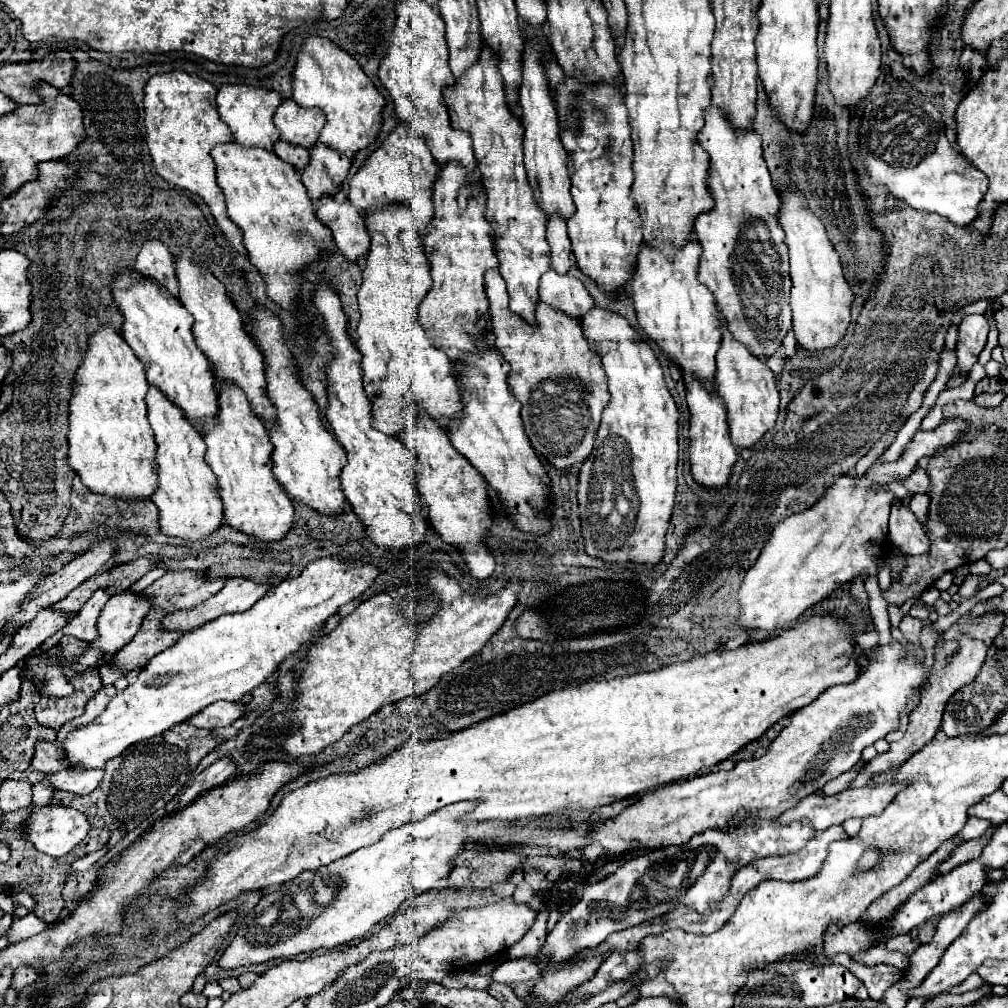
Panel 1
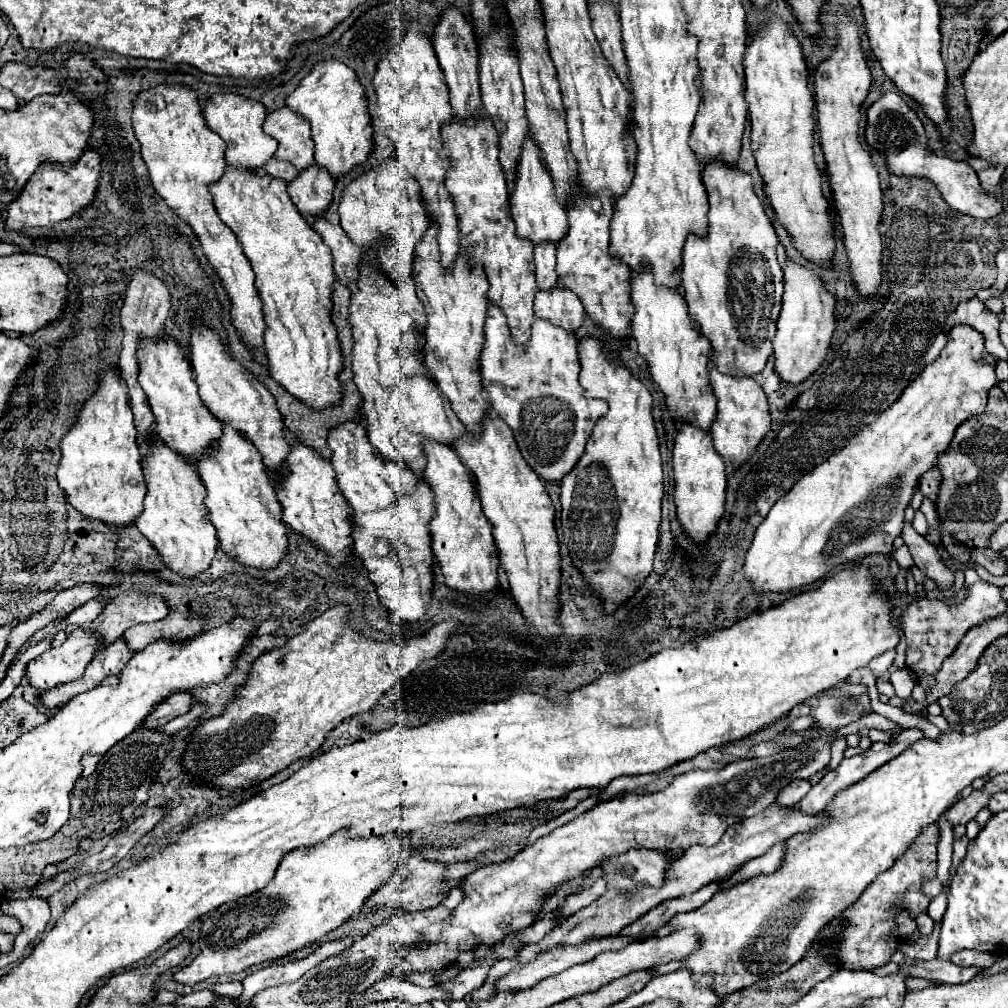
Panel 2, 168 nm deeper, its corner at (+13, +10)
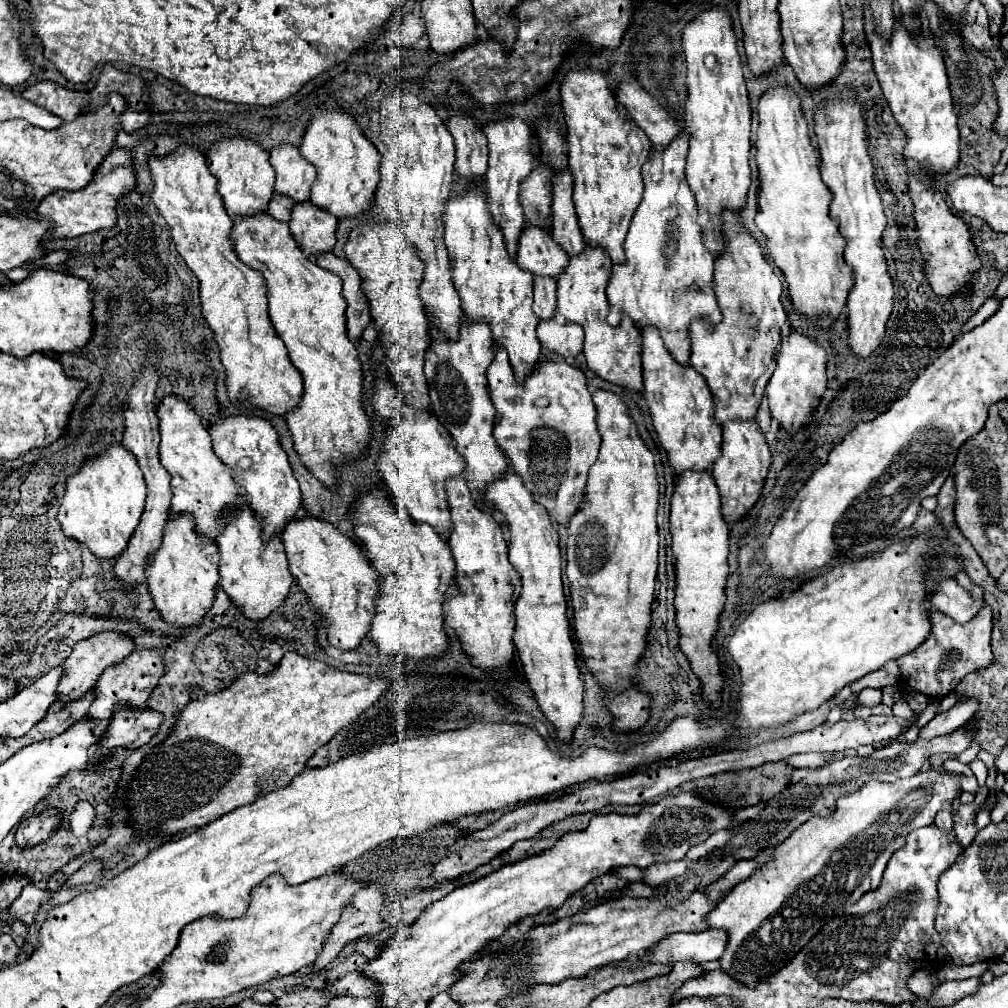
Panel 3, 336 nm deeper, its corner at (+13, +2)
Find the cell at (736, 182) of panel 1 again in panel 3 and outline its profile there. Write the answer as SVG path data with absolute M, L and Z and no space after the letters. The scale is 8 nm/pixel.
M723 212L723 232L725 232L725 252L717 256L715 260L715 284L713 292L717 296L723 320L715 326L709 328L705 320L693 322L691 324L691 366L705 378L711 396L713 396L713 422L717 426L723 426L727 420L755 420L757 408L761 404L763 392L767 382L773 376L775 370L775 358L781 346L781 328L785 324L785 310L781 306L781 292L783 286L773 272L773 266L767 262L765 252L761 244L747 234L745 226L741 224L741 218L731 212Z

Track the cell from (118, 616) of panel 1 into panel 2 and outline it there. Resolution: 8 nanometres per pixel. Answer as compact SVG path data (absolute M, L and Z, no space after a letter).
M79 626L67 636L67 640L59 648L51 648L51 650L43 652L41 656L37 656L35 660L31 660L27 664L29 682L33 686L37 686L41 692L47 692L47 690L55 688L57 684L77 680L83 676L87 664L93 660L93 656L99 652L99 648L101 648L101 636L97 636L97 632L89 632Z

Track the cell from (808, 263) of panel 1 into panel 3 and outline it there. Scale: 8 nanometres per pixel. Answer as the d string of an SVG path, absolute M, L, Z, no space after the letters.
M789 334L779 354L781 356L777 358L777 368L773 372L773 378L765 388L765 396L769 398L771 418L787 434L795 436L797 430L807 422L811 412L819 406L819 400L827 388L827 376L825 376L827 354L819 344L815 344L803 334Z

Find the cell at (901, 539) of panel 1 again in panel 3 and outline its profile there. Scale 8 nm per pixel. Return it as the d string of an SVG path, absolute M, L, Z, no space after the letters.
M955 578L943 580L937 584L937 592L931 596L933 612L943 612L955 622L969 622L981 608L983 600L975 600L969 590L961 588Z

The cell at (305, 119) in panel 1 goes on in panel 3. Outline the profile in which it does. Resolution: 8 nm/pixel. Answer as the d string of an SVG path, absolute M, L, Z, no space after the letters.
M277 146L269 158L271 166L275 168L275 192L289 196L293 202L301 204L309 200L309 190L315 180L315 168L305 162L293 146Z

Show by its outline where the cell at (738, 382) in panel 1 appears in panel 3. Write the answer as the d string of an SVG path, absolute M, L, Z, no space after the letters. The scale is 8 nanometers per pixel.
M729 420L723 424L723 446L721 446L721 458L713 464L713 480L721 494L721 514L723 520L737 522L743 520L749 510L755 506L755 502L761 496L767 472L771 466L771 454L769 446L765 442L765 436L761 434L757 420Z

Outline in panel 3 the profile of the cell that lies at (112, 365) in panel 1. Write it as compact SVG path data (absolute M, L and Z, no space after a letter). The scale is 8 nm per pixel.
M113 444L109 452L87 460L77 474L69 476L57 520L67 538L87 544L99 560L111 560L127 548L129 538L141 520L145 498L147 490L141 468L121 444Z

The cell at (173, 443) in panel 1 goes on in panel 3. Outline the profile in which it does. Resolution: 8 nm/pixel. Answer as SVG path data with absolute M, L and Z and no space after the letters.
M169 516L161 552L153 556L153 564L149 564L149 572L145 574L155 610L175 628L199 628L213 606L215 588L219 584L217 544L193 534L191 524L193 520L189 520L189 516Z

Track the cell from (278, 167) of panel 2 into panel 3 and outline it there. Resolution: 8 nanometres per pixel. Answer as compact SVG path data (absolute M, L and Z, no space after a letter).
M275 194L271 204L269 204L269 214L279 220L279 222L289 222L291 220L291 210L293 210L293 200L289 200L287 196Z

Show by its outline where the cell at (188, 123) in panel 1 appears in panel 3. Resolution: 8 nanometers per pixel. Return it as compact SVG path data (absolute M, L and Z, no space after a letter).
M177 150L175 154L169 154L165 158L149 158L149 168L153 174L153 202L159 208L161 216L165 216L167 224L171 226L171 238L175 240L177 252L181 254L187 268L197 276L199 280L199 298L201 298L201 312L207 320L209 328L213 330L213 338L221 352L221 364L225 366L225 386L229 400L237 408L245 410L263 410L275 416L285 416L285 412L291 412L301 402L303 392L303 380L297 368L293 368L287 348L283 340L277 336L269 314L267 314L267 286L261 272L249 268L243 264L233 248L231 242L231 230L233 220L225 212L223 200L217 192L217 182L213 176L209 176L207 160L205 156L195 150Z

